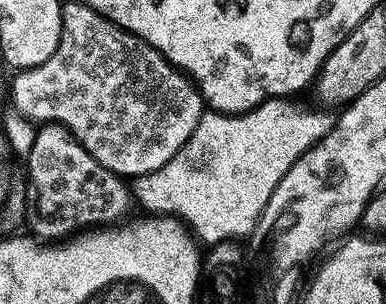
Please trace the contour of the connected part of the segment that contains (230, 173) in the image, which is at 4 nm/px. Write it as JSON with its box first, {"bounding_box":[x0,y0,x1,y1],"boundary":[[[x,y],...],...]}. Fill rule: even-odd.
{"bounding_box":[133,98,333,246],"boundary":[[[272,98],[264,100],[262,104],[251,108],[248,112],[240,112],[238,114],[228,114],[226,112],[217,112],[214,110],[204,111],[199,125],[195,127],[195,132],[185,142],[185,146],[179,149],[179,153],[173,157],[169,162],[165,162],[165,166],[161,166],[157,170],[153,170],[144,176],[134,177],[133,180],[133,196],[136,201],[139,200],[147,207],[146,211],[151,214],[170,214],[184,222],[186,222],[188,229],[196,236],[198,241],[204,245],[211,244],[217,246],[221,241],[225,240],[239,240],[247,235],[257,224],[259,215],[264,215],[267,207],[267,202],[270,200],[273,190],[281,182],[281,178],[285,178],[288,170],[297,163],[298,160],[304,159],[306,154],[315,143],[321,138],[325,138],[325,134],[329,134],[331,125],[333,123],[333,116],[330,116],[330,111],[319,110],[323,112],[313,112],[307,108],[298,108],[297,105],[291,104],[290,99],[287,98]]]}

